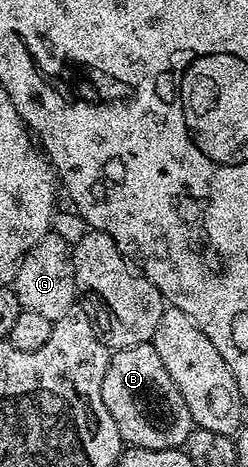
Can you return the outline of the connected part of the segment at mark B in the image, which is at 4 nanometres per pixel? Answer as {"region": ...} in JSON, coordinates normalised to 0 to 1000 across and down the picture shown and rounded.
{"region":[[[621,732],[448,752],[423,816],[407,816],[407,850],[500,951],[569,961],[722,961],[770,934],[762,867],[746,867],[746,850],[698,824],[698,807],[681,807],[681,790],[665,790]]]}

